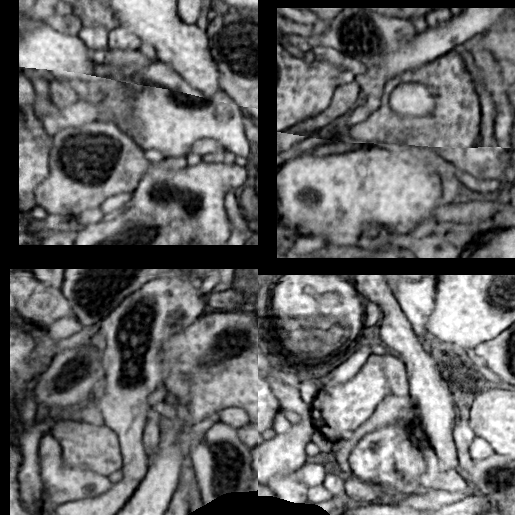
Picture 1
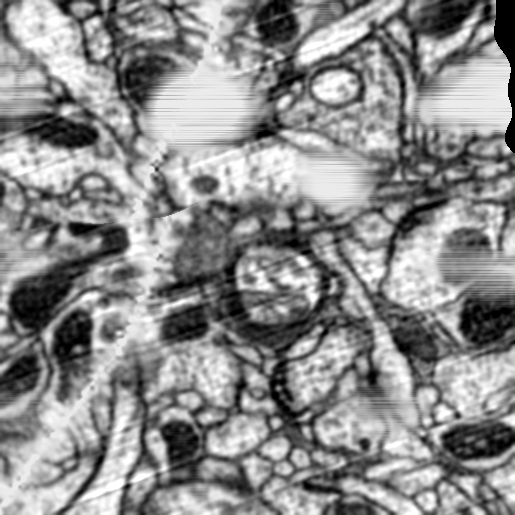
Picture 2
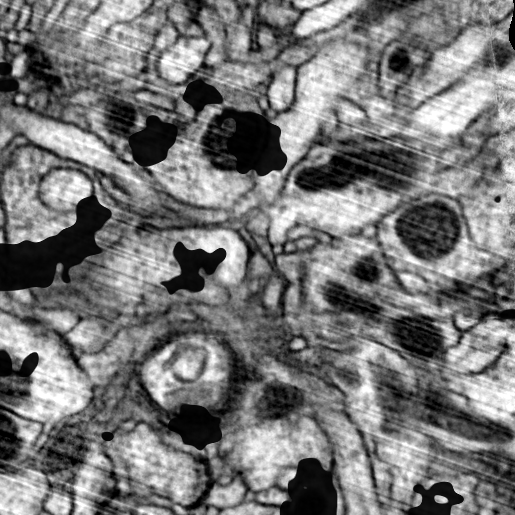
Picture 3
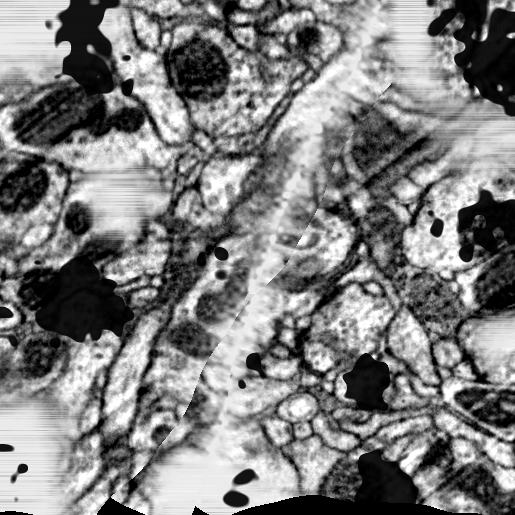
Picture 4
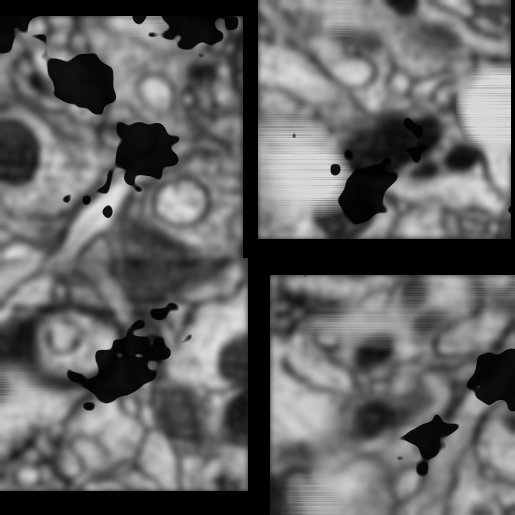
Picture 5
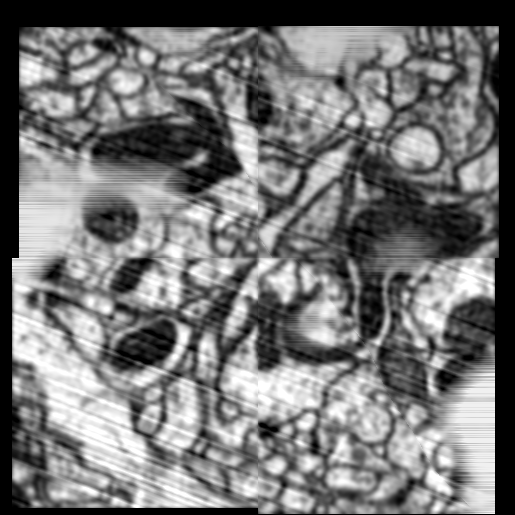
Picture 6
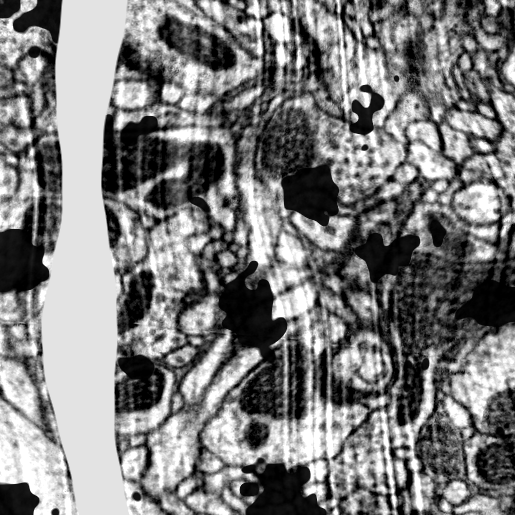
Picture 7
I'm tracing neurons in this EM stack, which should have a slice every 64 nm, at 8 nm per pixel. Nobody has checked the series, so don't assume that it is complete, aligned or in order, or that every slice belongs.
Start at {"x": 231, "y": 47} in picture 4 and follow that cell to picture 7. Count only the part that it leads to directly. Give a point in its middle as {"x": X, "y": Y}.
{"x": 298, "y": 150}

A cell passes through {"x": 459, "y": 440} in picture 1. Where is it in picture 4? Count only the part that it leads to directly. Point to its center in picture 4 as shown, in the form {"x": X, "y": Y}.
{"x": 447, "y": 352}

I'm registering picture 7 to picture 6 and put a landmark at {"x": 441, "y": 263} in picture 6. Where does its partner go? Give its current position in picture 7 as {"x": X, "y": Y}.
{"x": 477, "y": 346}

